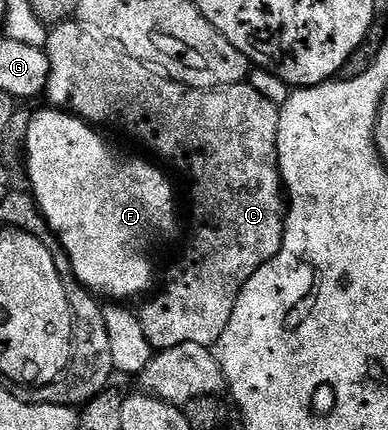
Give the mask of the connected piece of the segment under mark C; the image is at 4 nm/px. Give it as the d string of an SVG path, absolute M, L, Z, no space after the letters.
M80 21L56 24L50 30L43 50L49 54L51 61L51 73L44 93L50 108L68 111L101 129L122 127L147 150L154 151L158 160L174 163L185 174L189 195L193 198L193 236L181 260L174 265L169 284L161 292L158 290L152 297L146 298L140 304L139 314L145 342L150 348L166 351L184 343L212 348L219 337L223 337L227 321L231 321L231 313L243 285L247 285L247 281L251 281L253 274L267 265L267 261L274 259L283 245L287 192L277 164L279 107L257 92L249 81L224 89L186 87L142 59L127 54L112 39L105 38L101 32L86 27Z

